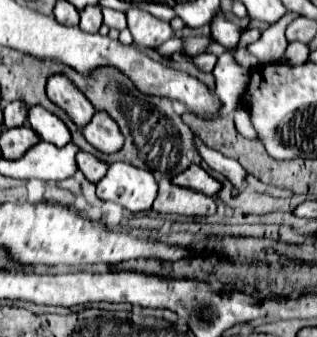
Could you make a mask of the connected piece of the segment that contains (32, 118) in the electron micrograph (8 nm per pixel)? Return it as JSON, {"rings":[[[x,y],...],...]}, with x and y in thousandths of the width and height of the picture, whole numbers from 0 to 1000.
{"rings":[[[129,312],[91,318],[91,347],[85,353],[91,353],[98,383],[110,383],[117,401],[136,418],[155,418],[180,436],[199,436],[224,418],[218,377],[199,365],[199,353],[186,353],[180,341],[148,329],[142,318],[129,318]]]}

